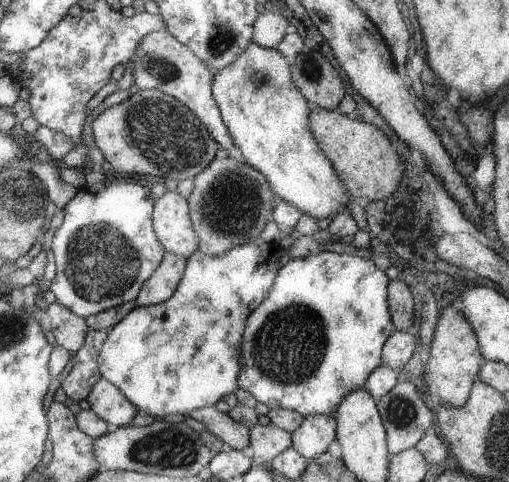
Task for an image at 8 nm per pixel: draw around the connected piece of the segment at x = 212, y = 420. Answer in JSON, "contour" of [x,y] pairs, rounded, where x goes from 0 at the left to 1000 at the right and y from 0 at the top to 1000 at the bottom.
{"contour":[[[422,840],[375,855],[373,863],[397,876],[403,888],[424,900],[448,929],[481,934],[491,925],[497,884],[468,878],[454,861],[430,855]]]}

